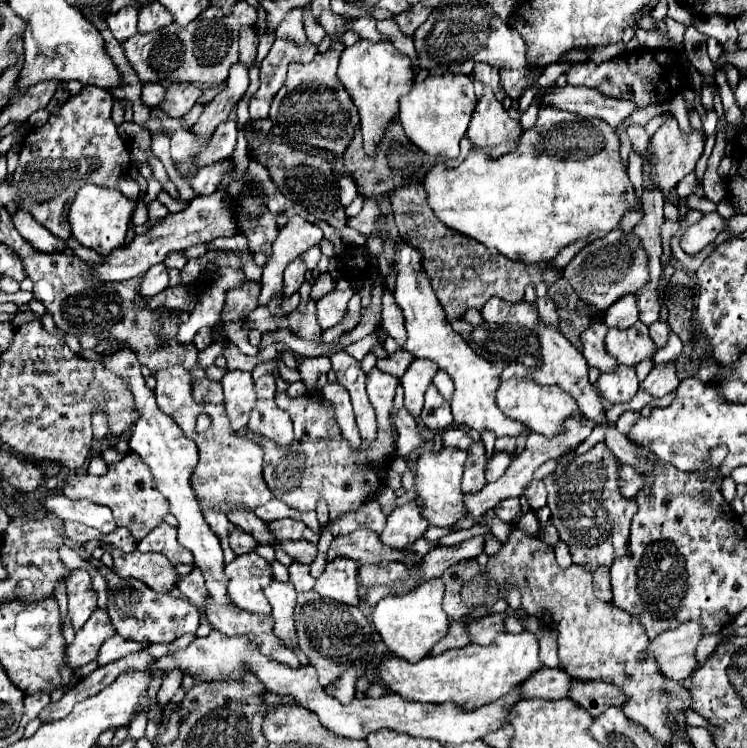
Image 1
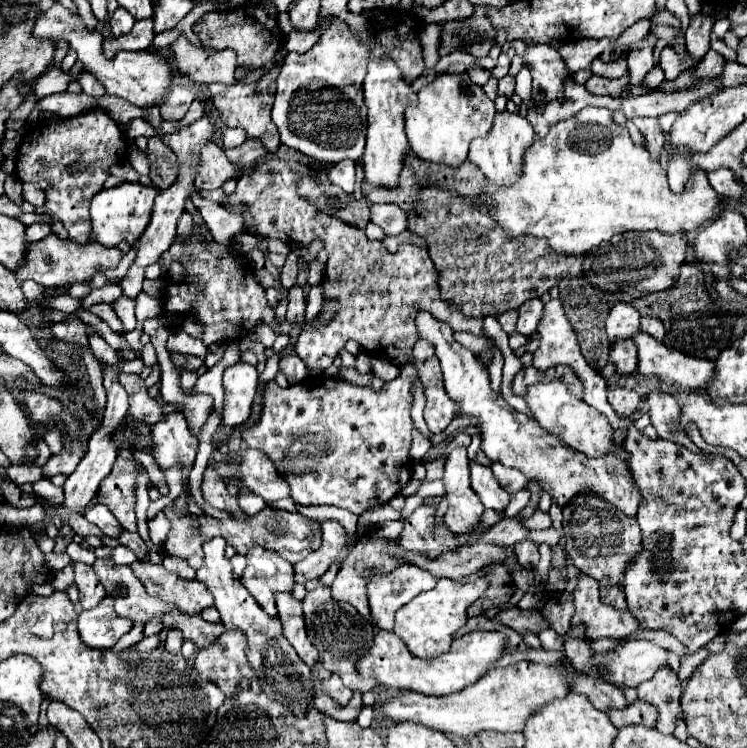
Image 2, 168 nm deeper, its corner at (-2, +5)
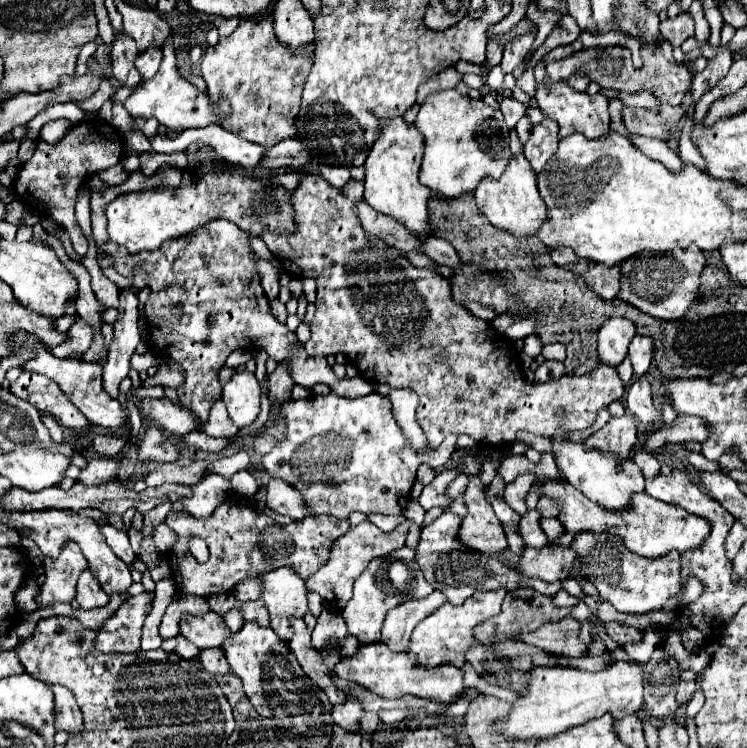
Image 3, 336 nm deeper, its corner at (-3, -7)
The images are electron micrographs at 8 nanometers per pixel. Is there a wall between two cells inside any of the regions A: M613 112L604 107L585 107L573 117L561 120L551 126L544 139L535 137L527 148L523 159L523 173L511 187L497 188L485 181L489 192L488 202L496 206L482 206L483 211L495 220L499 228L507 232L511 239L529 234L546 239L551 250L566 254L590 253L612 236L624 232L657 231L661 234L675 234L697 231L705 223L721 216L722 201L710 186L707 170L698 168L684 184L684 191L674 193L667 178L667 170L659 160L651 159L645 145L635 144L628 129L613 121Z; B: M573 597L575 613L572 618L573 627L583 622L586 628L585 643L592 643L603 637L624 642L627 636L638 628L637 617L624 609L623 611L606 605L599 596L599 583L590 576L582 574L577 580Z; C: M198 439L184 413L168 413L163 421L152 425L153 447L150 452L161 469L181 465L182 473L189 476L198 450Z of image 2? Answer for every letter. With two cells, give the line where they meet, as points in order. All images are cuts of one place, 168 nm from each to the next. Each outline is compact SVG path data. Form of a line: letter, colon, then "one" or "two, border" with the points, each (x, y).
A: one
B: one
C: one

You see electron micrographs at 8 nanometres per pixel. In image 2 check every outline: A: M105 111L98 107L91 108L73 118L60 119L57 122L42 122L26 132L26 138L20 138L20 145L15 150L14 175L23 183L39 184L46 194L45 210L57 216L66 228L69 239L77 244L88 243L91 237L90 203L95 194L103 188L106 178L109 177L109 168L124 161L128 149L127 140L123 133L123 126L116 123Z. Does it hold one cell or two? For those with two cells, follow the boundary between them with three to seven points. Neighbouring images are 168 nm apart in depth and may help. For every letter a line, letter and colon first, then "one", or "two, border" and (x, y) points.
A: one

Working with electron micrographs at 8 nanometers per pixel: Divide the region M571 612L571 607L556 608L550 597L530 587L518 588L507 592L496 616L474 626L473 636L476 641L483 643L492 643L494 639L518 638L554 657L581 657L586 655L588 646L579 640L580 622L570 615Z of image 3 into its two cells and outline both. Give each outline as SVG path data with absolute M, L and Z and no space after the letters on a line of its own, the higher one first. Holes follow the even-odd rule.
M518 588L507 592L502 602L502 608L496 616L492 616L474 626L473 636L476 641L483 643L492 643L494 639L514 638L516 639L521 633L535 631L536 628L542 627L543 624L556 622L570 615L571 607L556 608L552 604L550 597L543 596L540 592L526 588Z
M571 615L556 622L543 624L535 631L521 633L521 642L548 652L554 657L581 657L586 655L586 644L579 640L580 622Z

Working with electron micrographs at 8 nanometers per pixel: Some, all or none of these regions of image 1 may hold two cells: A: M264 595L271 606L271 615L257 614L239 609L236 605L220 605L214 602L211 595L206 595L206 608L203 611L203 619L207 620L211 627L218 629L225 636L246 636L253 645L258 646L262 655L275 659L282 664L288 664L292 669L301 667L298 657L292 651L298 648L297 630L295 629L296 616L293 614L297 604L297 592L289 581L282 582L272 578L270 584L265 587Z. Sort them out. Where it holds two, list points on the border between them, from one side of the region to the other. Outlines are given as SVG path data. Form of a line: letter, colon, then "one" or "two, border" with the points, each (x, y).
A: two, border (271, 615), (272, 632), (291, 651)

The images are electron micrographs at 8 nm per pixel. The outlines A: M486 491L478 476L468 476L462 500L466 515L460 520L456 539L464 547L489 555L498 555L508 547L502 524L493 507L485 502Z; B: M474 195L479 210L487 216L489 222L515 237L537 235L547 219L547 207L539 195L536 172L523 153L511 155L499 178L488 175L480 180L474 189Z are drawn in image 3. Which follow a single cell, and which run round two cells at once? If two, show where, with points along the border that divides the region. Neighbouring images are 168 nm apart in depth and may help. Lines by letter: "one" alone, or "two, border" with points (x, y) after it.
A: one
B: one

